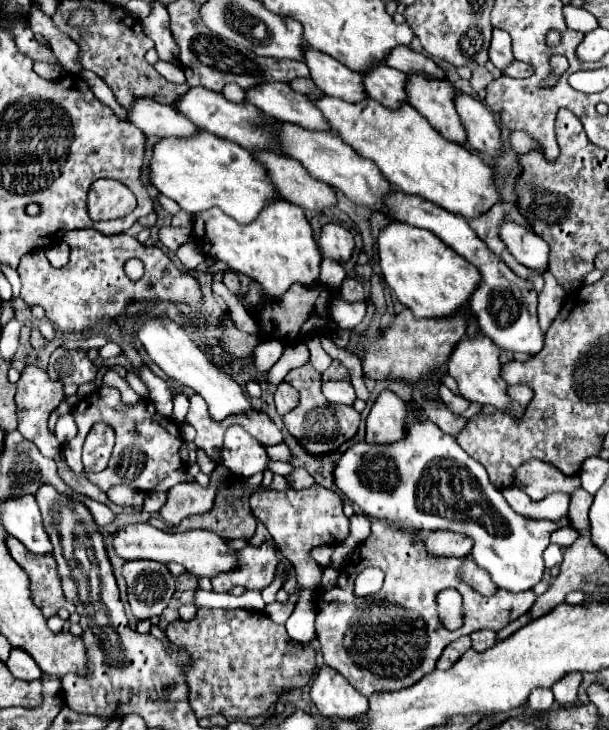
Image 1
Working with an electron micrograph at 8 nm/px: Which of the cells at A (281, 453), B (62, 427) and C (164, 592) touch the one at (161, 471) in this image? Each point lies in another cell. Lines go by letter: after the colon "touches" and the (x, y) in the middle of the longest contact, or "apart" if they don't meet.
A: apart
B: touches (76, 427)
C: apart

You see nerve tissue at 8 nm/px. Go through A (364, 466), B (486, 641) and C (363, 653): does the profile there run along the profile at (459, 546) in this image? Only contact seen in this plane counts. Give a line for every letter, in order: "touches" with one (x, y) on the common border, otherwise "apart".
A: touches (455, 532)
B: apart
C: touches (439, 556)

